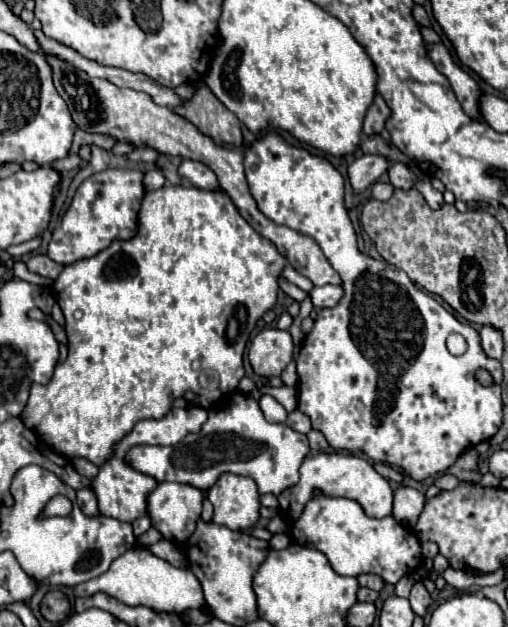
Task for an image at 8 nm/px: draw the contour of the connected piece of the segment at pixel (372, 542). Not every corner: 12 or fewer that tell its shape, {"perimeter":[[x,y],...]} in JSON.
{"perimeter":[[317,493],[293,541],[341,575],[397,583],[421,563],[415,533]]}

